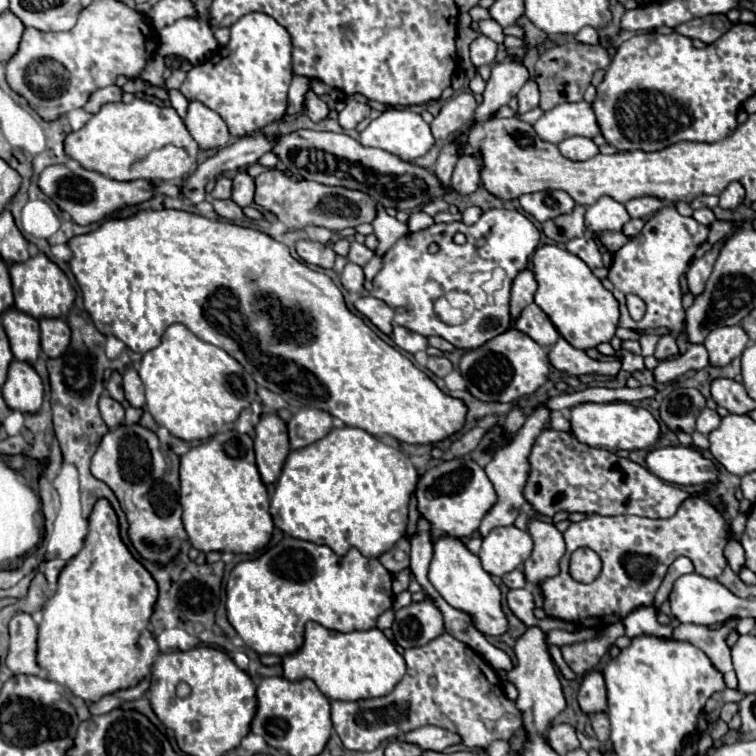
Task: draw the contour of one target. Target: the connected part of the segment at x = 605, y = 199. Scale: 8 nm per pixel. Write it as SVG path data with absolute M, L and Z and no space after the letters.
M602 196L598 202L586 208L584 224L592 240L598 244L600 252L604 252L604 244L600 242L600 232L604 230L622 230L622 226L630 220L624 204L612 200L610 196Z

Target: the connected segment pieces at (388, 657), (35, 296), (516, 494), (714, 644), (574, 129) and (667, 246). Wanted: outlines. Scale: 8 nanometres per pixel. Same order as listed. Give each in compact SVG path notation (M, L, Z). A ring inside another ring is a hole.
M308 622L302 646L286 656L286 664L282 658L282 668L284 678L288 680L314 680L322 694L326 694L330 700L362 700L388 694L404 676L406 662L378 628L334 632L318 622Z
M38 254L22 264L12 264L10 278L12 278L12 286L14 286L14 306L20 312L30 314L32 318L54 318L54 316L64 318L74 304L76 292L74 292L70 280L44 254Z
M536 406L536 408L528 414L526 424L520 428L520 432L514 436L514 440L512 440L510 444L506 444L506 446L500 446L500 448L496 450L492 462L484 468L486 474L488 474L488 478L490 478L490 482L492 482L492 486L494 486L494 490L496 490L498 500L496 500L496 504L488 510L488 514L484 516L484 520L482 520L482 524L480 524L480 534L482 534L482 536L488 536L494 526L510 526L510 524L514 524L514 520L516 520L516 516L518 516L518 510L520 510L520 506L522 506L522 502L524 502L522 488L524 488L524 482L526 482L526 478L528 478L528 454L530 454L530 450L532 450L532 444L534 444L536 436L540 434L542 428L548 426L548 422L550 422L550 410L544 408L544 406Z
M730 618L720 628L708 628L698 624L680 624L674 628L672 638L684 640L694 646L698 646L702 652L706 652L712 660L712 664L718 670L732 670L732 658L730 658L730 646L726 644L728 634L736 628L740 618Z
M584 100L574 104L566 102L544 112L534 124L534 130L542 140L550 144L558 144L570 136L594 138L596 134L600 134L592 106Z
M674 206L660 208L652 218L648 218L642 232L632 238L614 254L608 278L614 284L614 298L620 302L620 326L630 330L648 330L648 328L670 328L674 334L680 330L684 320L680 278L688 272L690 262L696 250L708 240L710 228L698 224L694 218L684 218L676 212ZM626 294L638 294L646 302L646 314L640 322L634 322L626 308Z

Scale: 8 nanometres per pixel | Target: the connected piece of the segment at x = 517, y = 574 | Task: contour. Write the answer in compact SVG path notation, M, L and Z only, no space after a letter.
M520 568L508 572L502 580L504 580L504 584L506 584L508 588L524 588L524 586L526 586L526 580L524 580L524 574L522 574Z

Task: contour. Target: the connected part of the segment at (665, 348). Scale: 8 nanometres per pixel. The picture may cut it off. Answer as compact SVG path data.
M672 334L662 336L660 342L658 342L658 346L656 346L654 356L656 356L658 360L666 360L666 358L678 356L678 344L676 344L676 338L674 338Z

